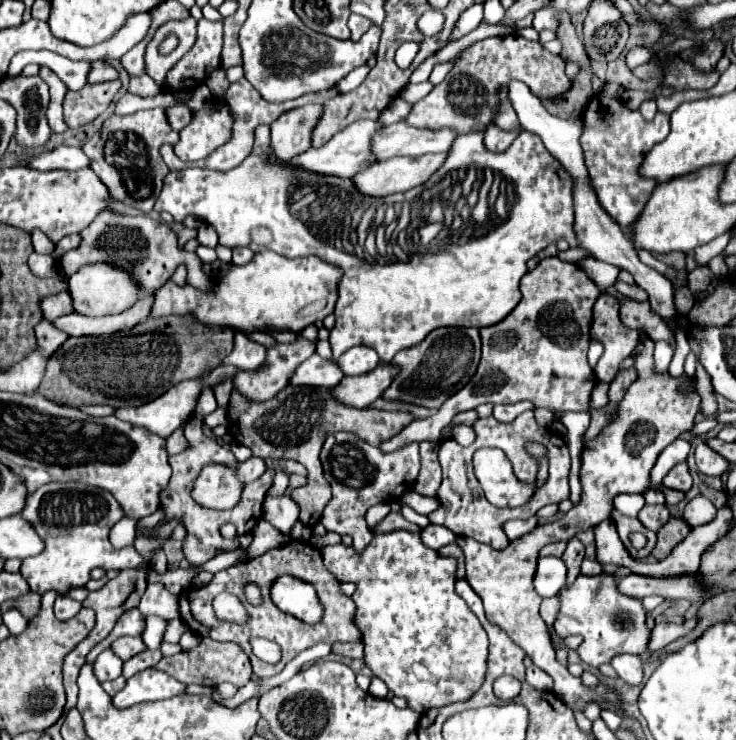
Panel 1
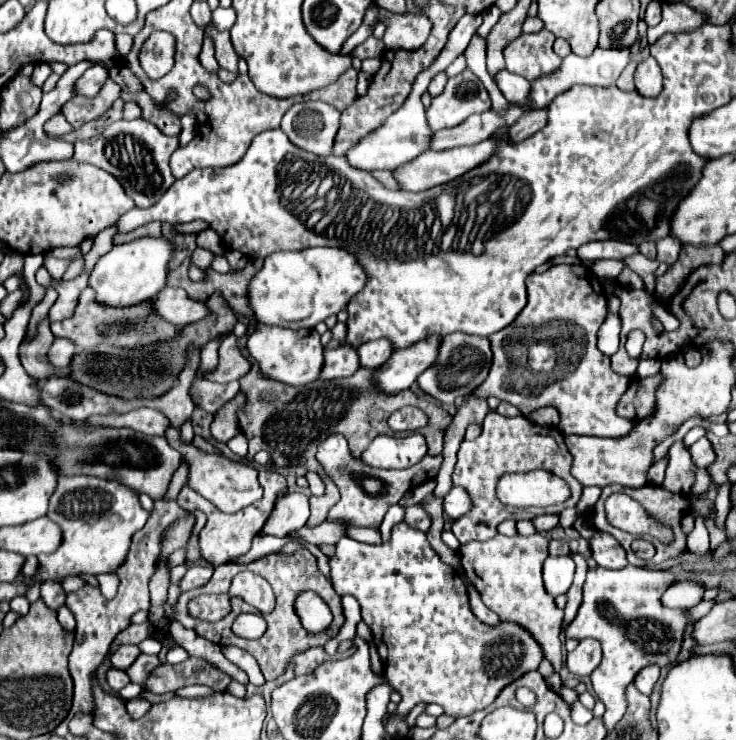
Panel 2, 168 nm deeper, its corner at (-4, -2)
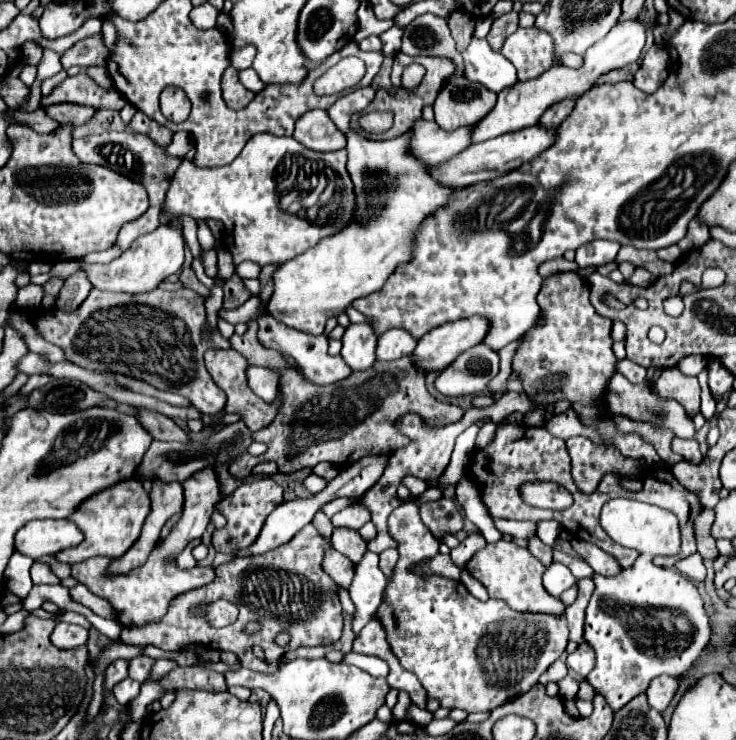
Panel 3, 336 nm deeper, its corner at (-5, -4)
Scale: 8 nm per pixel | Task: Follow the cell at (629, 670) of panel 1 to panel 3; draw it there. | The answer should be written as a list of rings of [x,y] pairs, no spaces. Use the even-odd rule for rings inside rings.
[[[667,674],[653,678],[649,682],[649,688],[647,688],[649,706],[655,708],[655,710],[659,710],[659,712],[663,712],[669,706],[675,690],[677,690],[677,678],[667,676]]]

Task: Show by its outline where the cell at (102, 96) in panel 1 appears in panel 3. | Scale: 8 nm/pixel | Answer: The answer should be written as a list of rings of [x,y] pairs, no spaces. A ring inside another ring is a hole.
[[[51,104],[47,106],[47,116],[63,122],[63,124],[71,124],[71,126],[83,126],[85,122],[89,122],[93,118],[97,110],[91,106],[81,106],[81,104]]]

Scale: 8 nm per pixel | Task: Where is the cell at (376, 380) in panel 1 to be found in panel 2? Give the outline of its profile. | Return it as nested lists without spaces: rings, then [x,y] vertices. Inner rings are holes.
[[[430,336],[430,340],[420,340],[404,350],[394,350],[390,360],[378,368],[376,382],[382,392],[396,394],[410,388],[422,370],[430,368],[438,356],[440,336]]]

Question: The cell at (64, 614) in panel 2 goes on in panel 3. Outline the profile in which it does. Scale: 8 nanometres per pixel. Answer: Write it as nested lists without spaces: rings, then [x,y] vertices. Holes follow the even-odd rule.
[[[59,622],[51,634],[51,642],[57,648],[75,648],[85,644],[89,638],[89,630],[77,624],[67,624],[67,622]]]

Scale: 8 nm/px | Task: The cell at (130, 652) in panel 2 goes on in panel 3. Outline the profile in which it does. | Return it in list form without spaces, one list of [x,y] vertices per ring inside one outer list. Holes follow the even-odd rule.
[[[115,660],[107,666],[107,678],[105,678],[105,686],[111,690],[117,682],[125,680],[127,678],[127,666],[129,662],[127,660]]]

